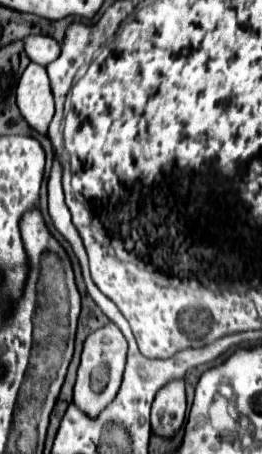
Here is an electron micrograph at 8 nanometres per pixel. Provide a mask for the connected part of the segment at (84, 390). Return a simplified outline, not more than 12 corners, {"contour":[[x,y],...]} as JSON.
{"contour":[[115,324],[83,346],[73,402],[89,418],[121,386],[127,340]]}

